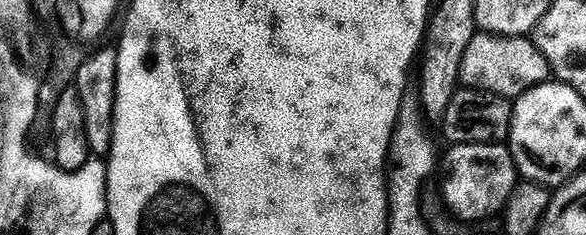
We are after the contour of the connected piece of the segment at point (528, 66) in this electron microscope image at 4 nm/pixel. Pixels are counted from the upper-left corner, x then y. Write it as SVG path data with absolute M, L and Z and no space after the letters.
M479 32L469 44L469 48L465 49L464 59L460 64L459 82L472 90L491 90L491 81L504 82L503 87L498 87L497 93L503 98L514 100L547 81L543 74L539 74L539 70L551 74L545 56L541 56L539 50L533 49L530 37L494 38Z

